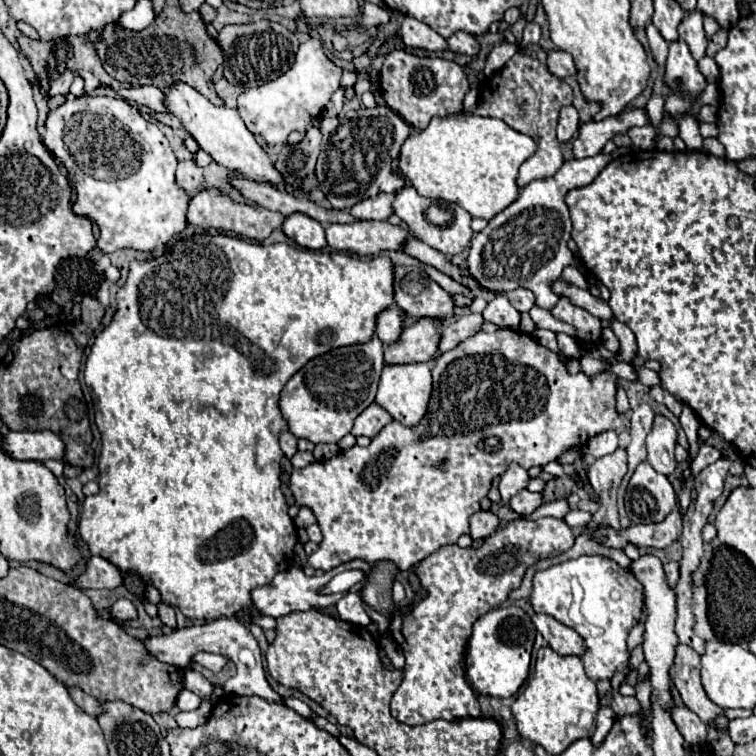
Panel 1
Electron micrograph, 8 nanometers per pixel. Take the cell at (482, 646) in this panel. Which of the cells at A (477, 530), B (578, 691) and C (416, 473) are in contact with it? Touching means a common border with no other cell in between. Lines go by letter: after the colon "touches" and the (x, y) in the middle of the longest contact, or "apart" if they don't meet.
A: apart
B: touches (527, 676)
C: apart

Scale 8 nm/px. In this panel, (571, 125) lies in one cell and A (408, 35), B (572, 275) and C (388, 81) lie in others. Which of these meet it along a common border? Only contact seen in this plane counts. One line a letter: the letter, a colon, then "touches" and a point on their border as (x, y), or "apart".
A: apart
B: apart
C: apart

